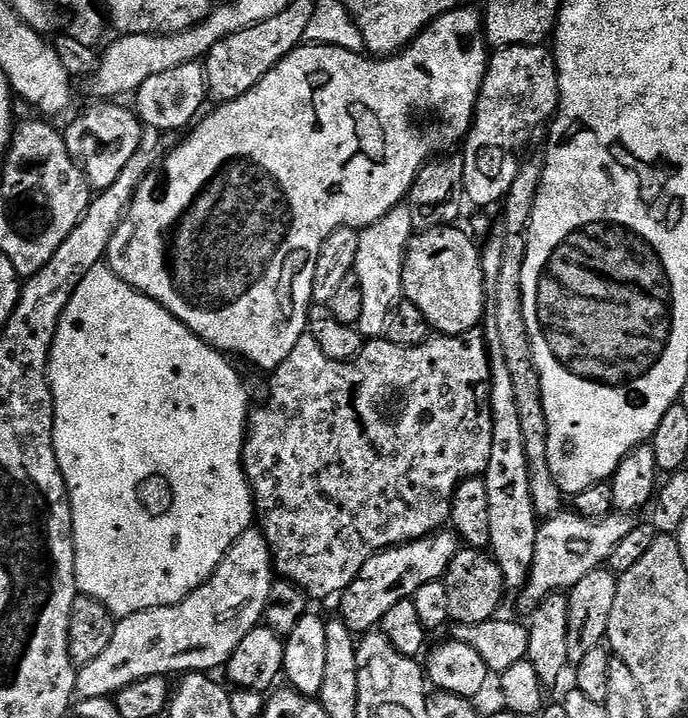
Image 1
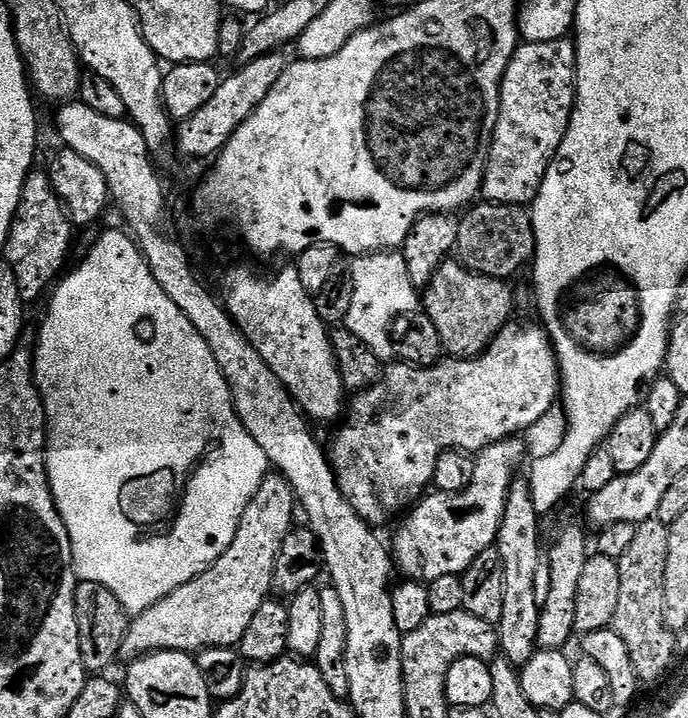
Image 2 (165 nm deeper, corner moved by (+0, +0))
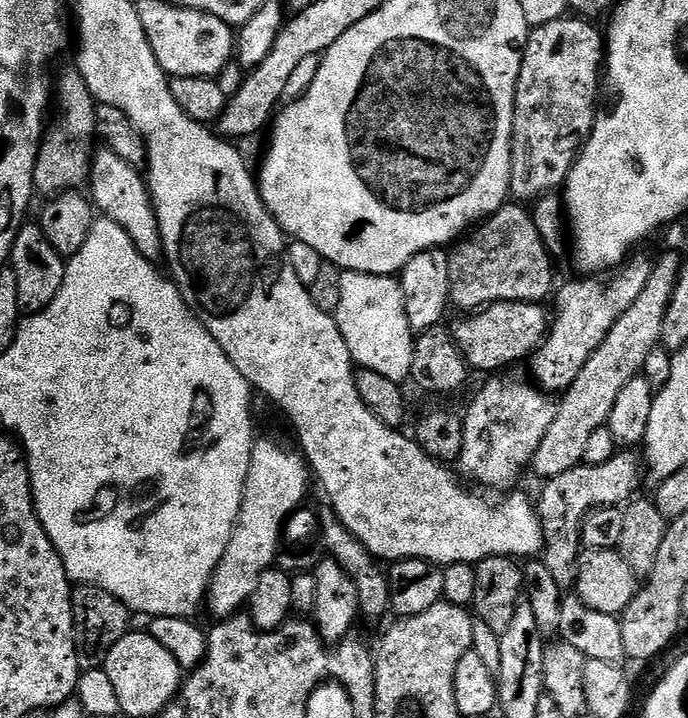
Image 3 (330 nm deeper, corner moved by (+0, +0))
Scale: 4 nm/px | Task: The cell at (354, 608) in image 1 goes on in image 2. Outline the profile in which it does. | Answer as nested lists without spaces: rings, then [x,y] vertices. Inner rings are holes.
[[[509,438],[502,442],[494,442],[488,448],[484,448],[475,457],[474,478],[470,486],[461,492],[437,492],[425,495],[411,509],[412,514],[396,536],[396,548],[394,544],[394,564],[401,577],[409,580],[427,582],[434,578],[446,578],[447,576],[464,575],[465,570],[485,550],[493,547],[496,535],[502,526],[502,514],[506,510],[506,498],[508,488],[512,485],[517,475],[516,467],[524,460],[523,439]]]

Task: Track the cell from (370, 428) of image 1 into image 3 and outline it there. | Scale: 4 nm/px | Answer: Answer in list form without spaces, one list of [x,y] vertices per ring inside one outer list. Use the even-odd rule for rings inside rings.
[[[635,256],[619,268],[609,271],[603,278],[580,278],[584,280],[572,280],[555,289],[557,312],[554,312],[546,339],[530,356],[531,379],[543,391],[563,394],[570,386],[574,386],[574,378],[582,374],[582,366],[586,366],[594,350],[602,346],[614,322],[618,322],[618,318],[622,318],[622,314],[634,306],[638,294],[642,294],[646,281],[650,279],[654,263],[653,257]]]

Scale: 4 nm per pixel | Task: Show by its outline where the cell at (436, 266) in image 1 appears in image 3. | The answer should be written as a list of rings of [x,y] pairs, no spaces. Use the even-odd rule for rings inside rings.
[[[498,302],[465,315],[468,317],[458,321],[454,327],[454,335],[469,369],[496,374],[511,369],[508,367],[519,360],[527,361],[548,335],[550,312],[544,307],[543,303]]]

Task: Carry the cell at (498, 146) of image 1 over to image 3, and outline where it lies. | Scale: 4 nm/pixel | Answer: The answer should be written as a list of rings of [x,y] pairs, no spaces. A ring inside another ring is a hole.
[[[561,18],[554,22],[546,22],[542,26],[532,28],[528,34],[528,41],[524,47],[524,57],[522,58],[522,70],[518,74],[518,86],[516,87],[516,97],[514,98],[514,122],[512,123],[512,169],[510,170],[510,182],[512,183],[510,192],[513,197],[519,198],[521,201],[535,201],[537,198],[555,193],[557,190],[565,187],[568,175],[571,174],[573,166],[576,165],[576,158],[580,154],[588,135],[592,132],[592,127],[596,121],[596,113],[598,111],[598,103],[596,99],[602,96],[602,69],[606,64],[606,40],[600,32],[595,28],[595,23],[589,22],[584,18],[572,18],[576,20],[568,20],[569,18]]]

